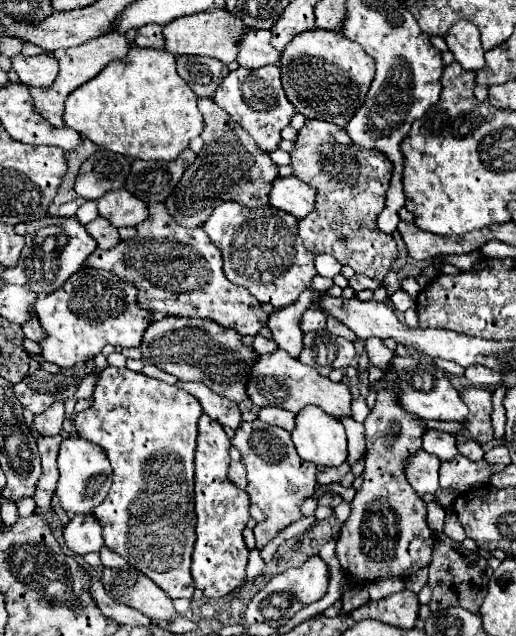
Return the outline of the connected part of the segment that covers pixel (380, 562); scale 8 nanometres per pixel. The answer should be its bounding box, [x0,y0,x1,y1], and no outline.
[336,392,434,582]

